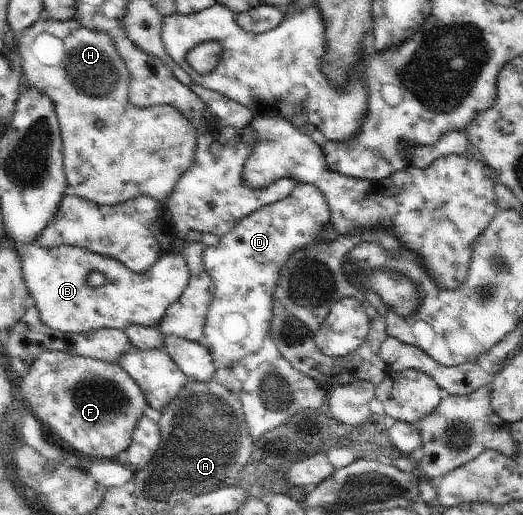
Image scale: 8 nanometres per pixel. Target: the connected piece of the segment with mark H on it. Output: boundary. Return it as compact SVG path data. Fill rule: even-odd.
M71 19L65 22L61 21L37 21L26 33L17 38L17 51L21 55L22 65L22 91L31 91L39 89L45 93L55 105L55 113L60 123L60 133L62 136L64 173L68 184L66 194L75 195L88 201L93 201L98 205L115 206L119 203L125 203L139 195L145 195L157 199L157 201L167 201L171 191L175 189L175 183L179 181L181 175L195 162L195 153L197 145L197 129L195 125L185 119L185 115L177 112L177 109L171 105L159 105L147 108L137 108L129 103L129 73L125 69L125 63L119 57L113 39L107 33L97 31L97 29L87 29L77 23L77 19Z

